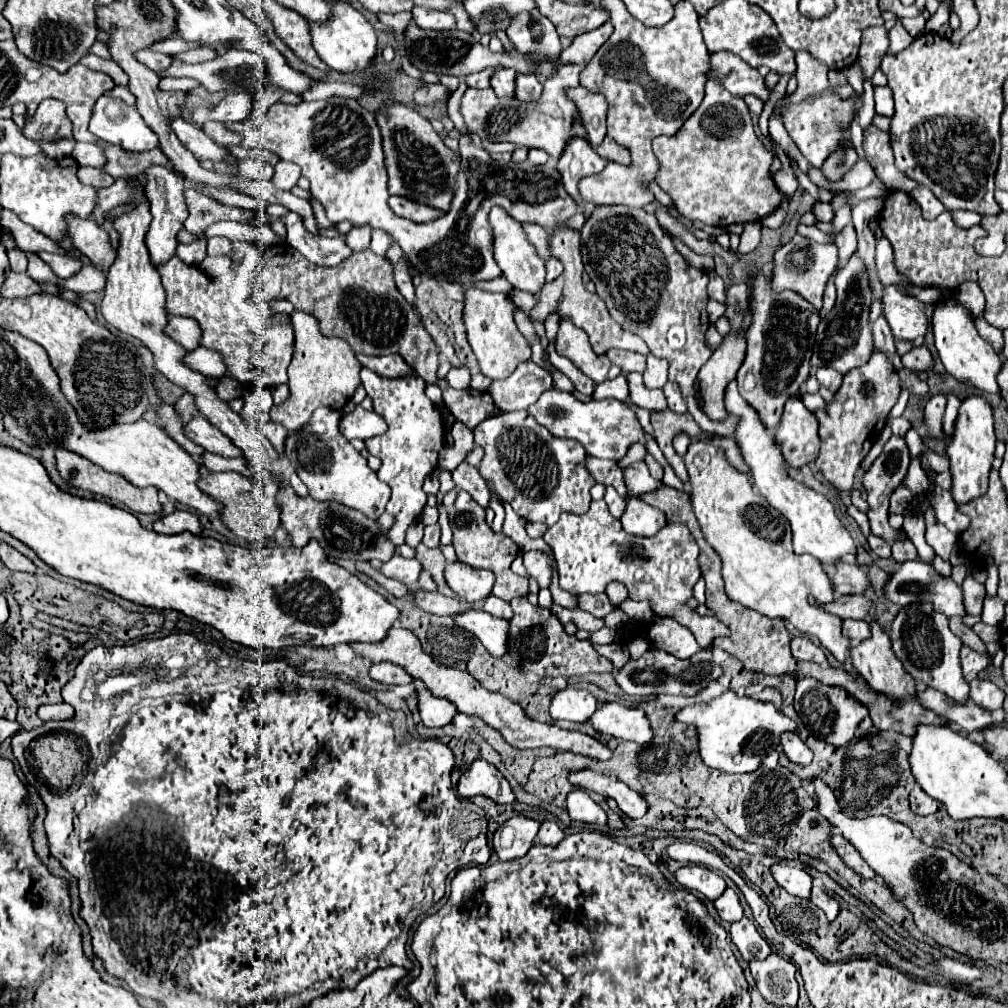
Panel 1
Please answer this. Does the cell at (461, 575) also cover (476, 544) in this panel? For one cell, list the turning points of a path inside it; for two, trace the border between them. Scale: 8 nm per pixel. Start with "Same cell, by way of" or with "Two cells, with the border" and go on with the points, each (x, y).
Two cells, with the border (457, 561), (460, 561), (462, 564), (471, 566), (473, 569), (486, 569), (492, 571), (495, 576), (495, 582), (492, 593)

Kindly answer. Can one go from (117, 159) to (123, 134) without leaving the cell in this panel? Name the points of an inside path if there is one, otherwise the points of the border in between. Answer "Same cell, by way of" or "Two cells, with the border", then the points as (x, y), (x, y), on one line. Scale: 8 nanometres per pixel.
Two cells, with the border (102, 143), (107, 142), (111, 145), (119, 146), (121, 149), (129, 151), (129, 153), (143, 153), (159, 147)

